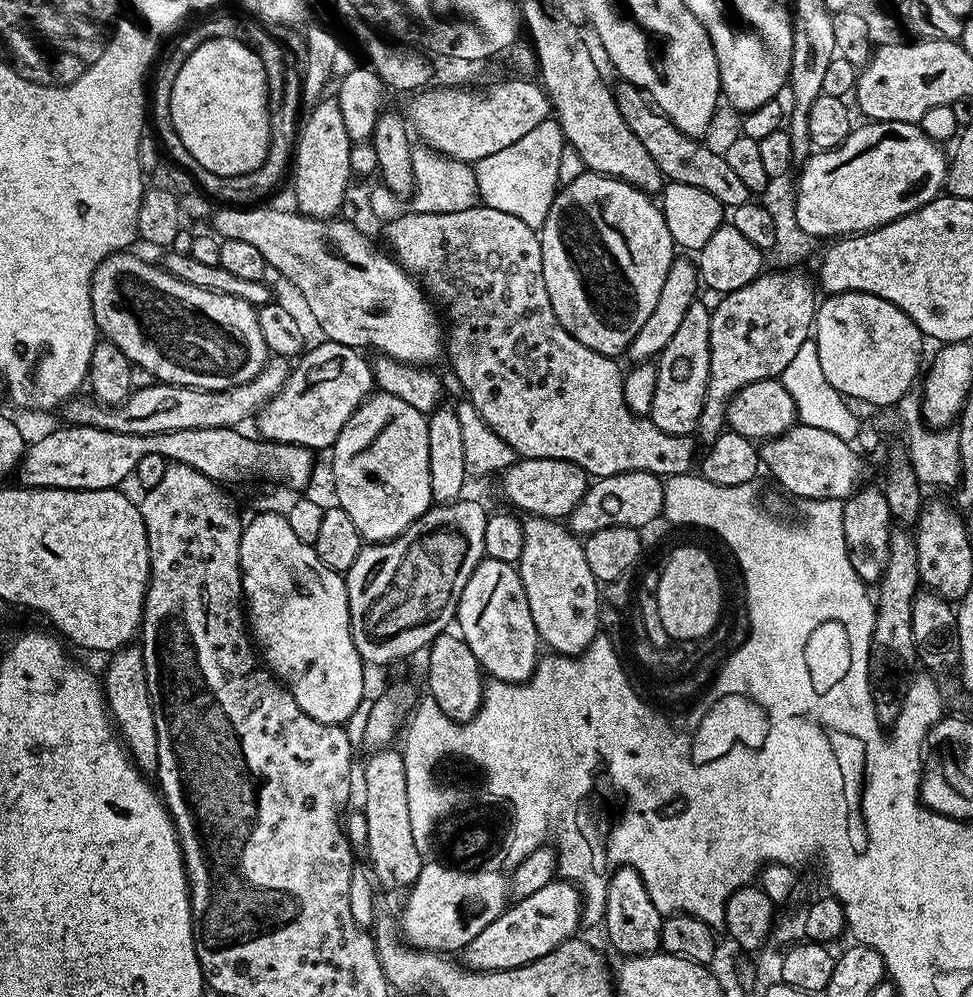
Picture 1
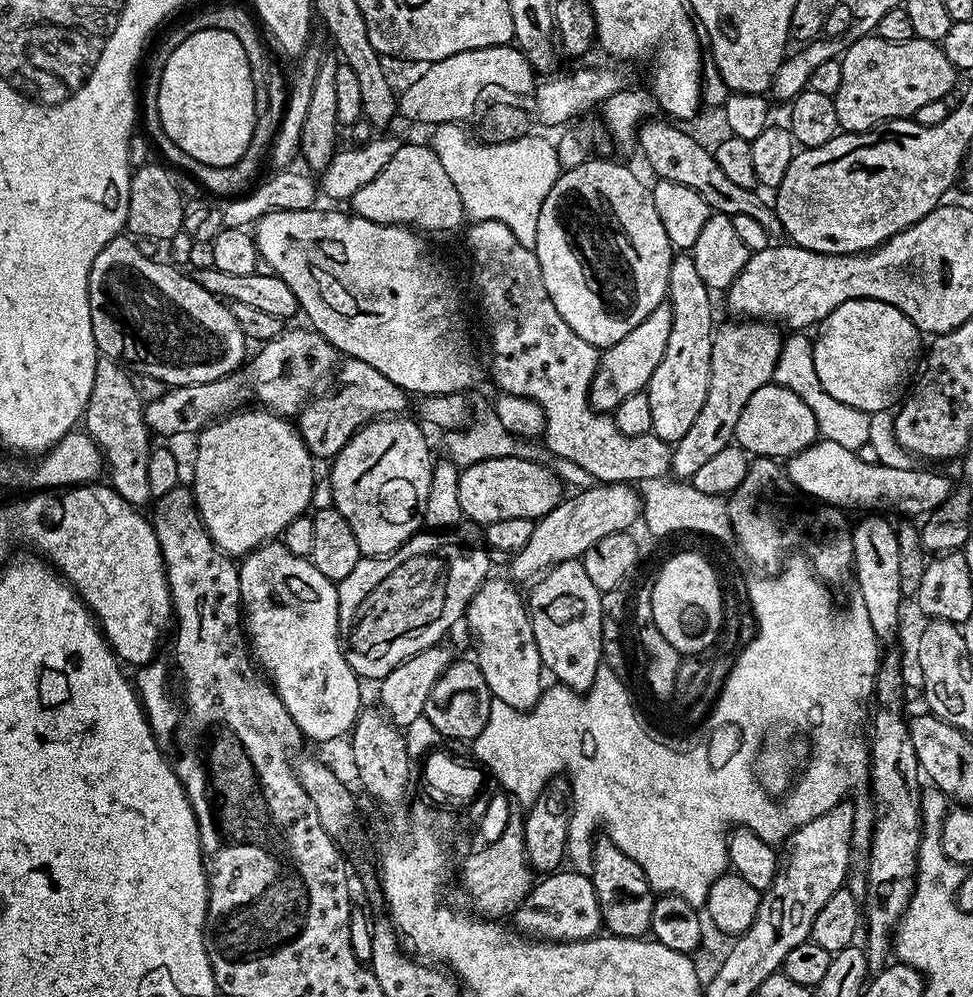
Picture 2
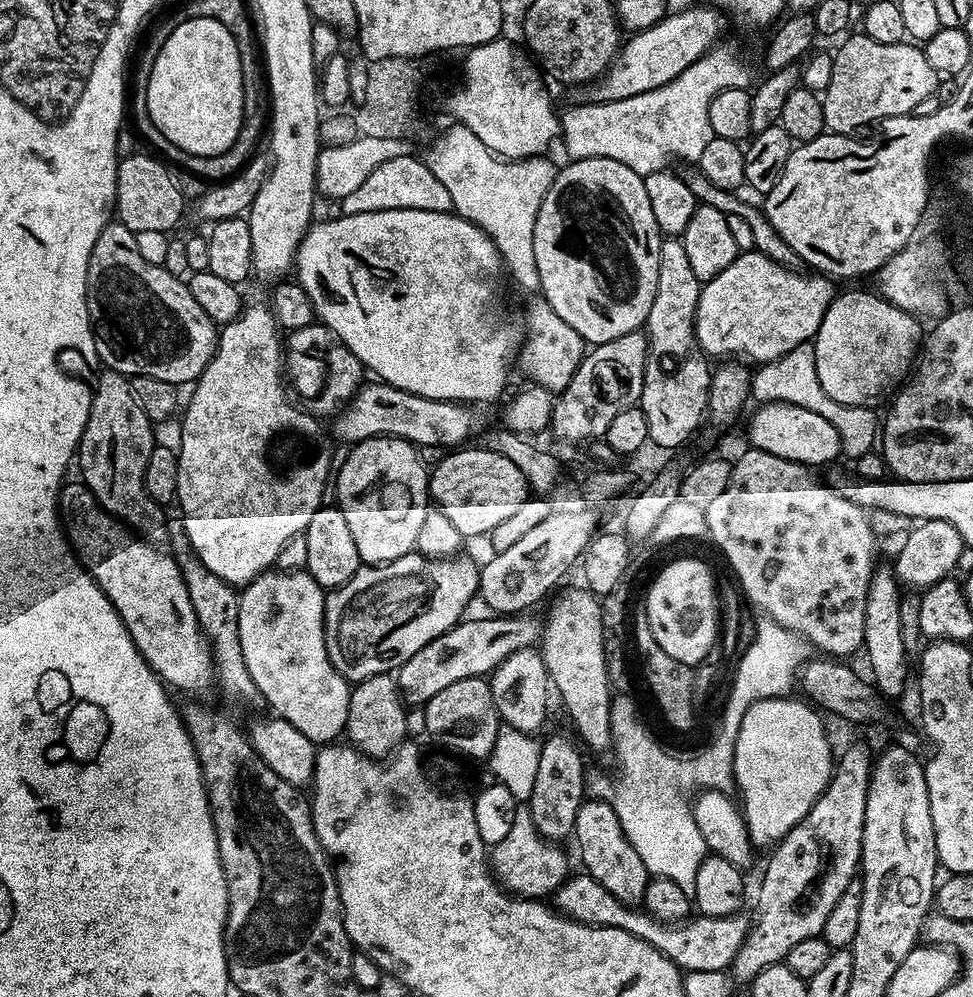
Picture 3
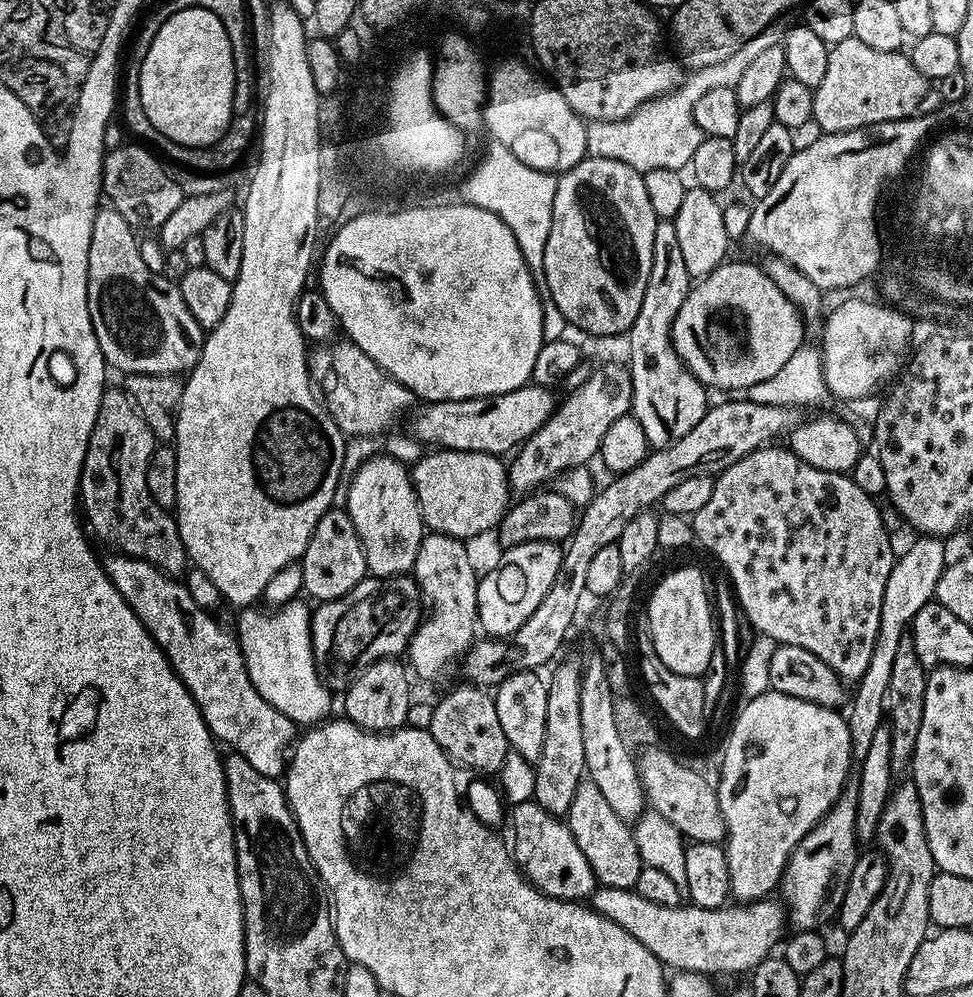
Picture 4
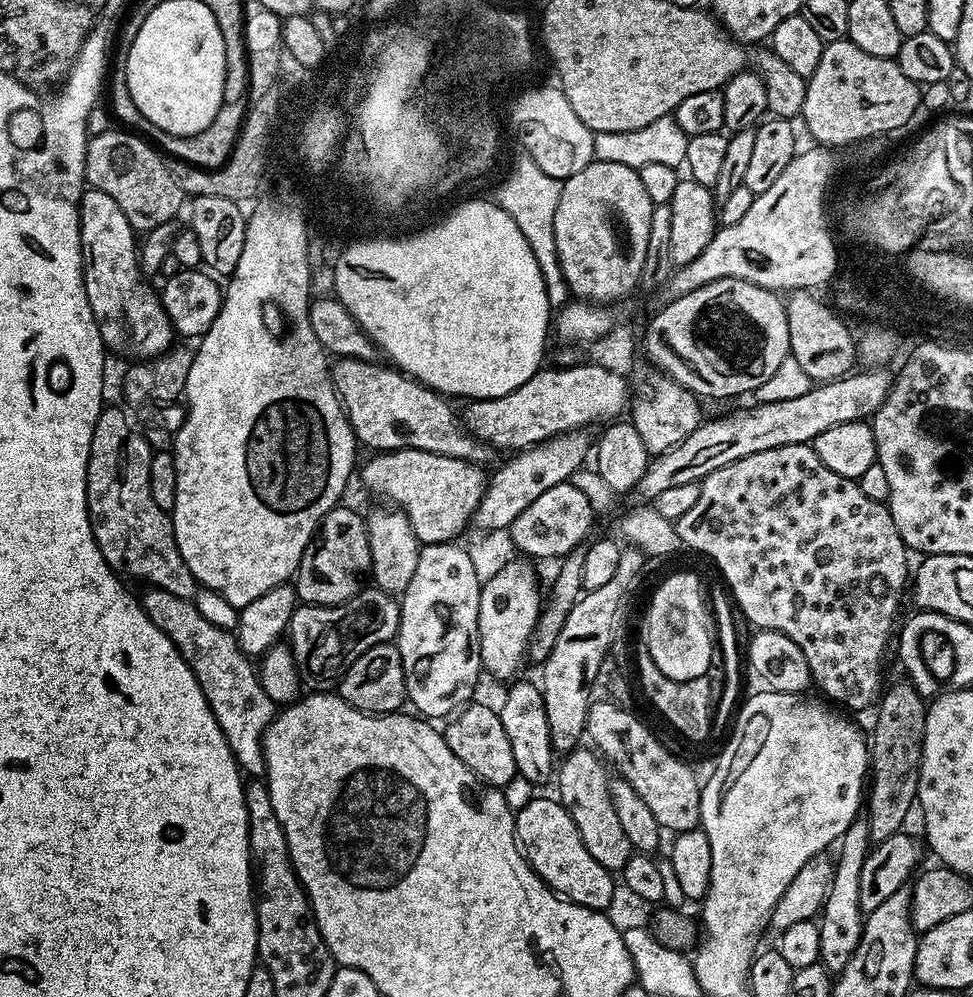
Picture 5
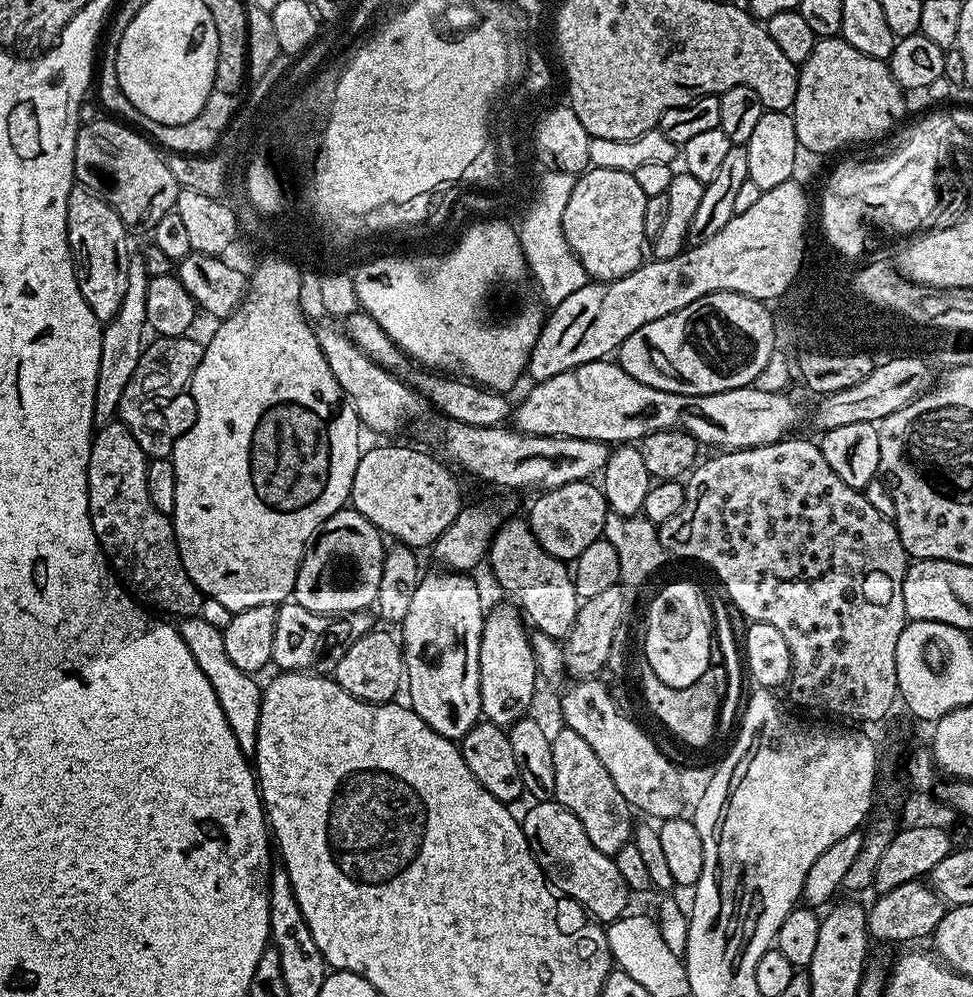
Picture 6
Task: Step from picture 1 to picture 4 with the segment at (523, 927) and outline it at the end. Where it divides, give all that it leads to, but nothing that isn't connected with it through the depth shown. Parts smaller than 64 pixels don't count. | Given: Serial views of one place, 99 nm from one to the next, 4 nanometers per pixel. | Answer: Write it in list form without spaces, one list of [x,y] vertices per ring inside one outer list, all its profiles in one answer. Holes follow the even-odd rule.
[[[598,886],[590,897],[590,906],[598,914],[610,918],[630,938],[638,938],[654,958],[658,958],[665,969],[679,970],[681,972],[696,972],[701,974],[711,974],[710,972],[744,972],[751,973],[753,968],[757,968],[760,963],[773,955],[772,948],[781,943],[786,929],[786,908],[779,899],[765,898],[763,900],[753,900],[741,903],[740,908],[725,906],[722,908],[698,908],[691,902],[681,903],[679,908],[674,906],[658,906],[658,902],[649,902],[642,898],[630,888],[605,888]]]

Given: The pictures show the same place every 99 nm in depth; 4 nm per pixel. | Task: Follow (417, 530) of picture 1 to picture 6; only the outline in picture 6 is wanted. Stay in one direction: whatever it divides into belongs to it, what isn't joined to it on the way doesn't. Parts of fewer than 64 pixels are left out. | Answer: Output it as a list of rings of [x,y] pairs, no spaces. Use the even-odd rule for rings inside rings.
[[[285,602],[276,610],[272,664],[286,672],[331,673],[336,664],[342,662],[342,654],[346,654],[358,638],[373,631],[371,615],[371,611],[365,610],[331,616],[325,612],[311,612],[306,610],[306,606],[295,602]]]

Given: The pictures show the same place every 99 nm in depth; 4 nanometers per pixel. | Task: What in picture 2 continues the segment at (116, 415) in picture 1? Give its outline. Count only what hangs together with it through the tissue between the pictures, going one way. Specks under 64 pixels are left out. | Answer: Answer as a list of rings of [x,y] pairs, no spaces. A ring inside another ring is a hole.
[[[303,327],[281,331],[274,339],[261,343],[253,360],[251,357],[243,367],[221,380],[172,386],[154,402],[144,404],[144,423],[149,433],[156,435],[157,432],[160,436],[199,433],[209,424],[243,409],[251,396],[260,403],[257,405],[277,416],[295,417],[313,395],[312,387],[326,379],[332,367],[334,372],[338,359],[336,348],[326,337],[318,335],[311,327]]]

